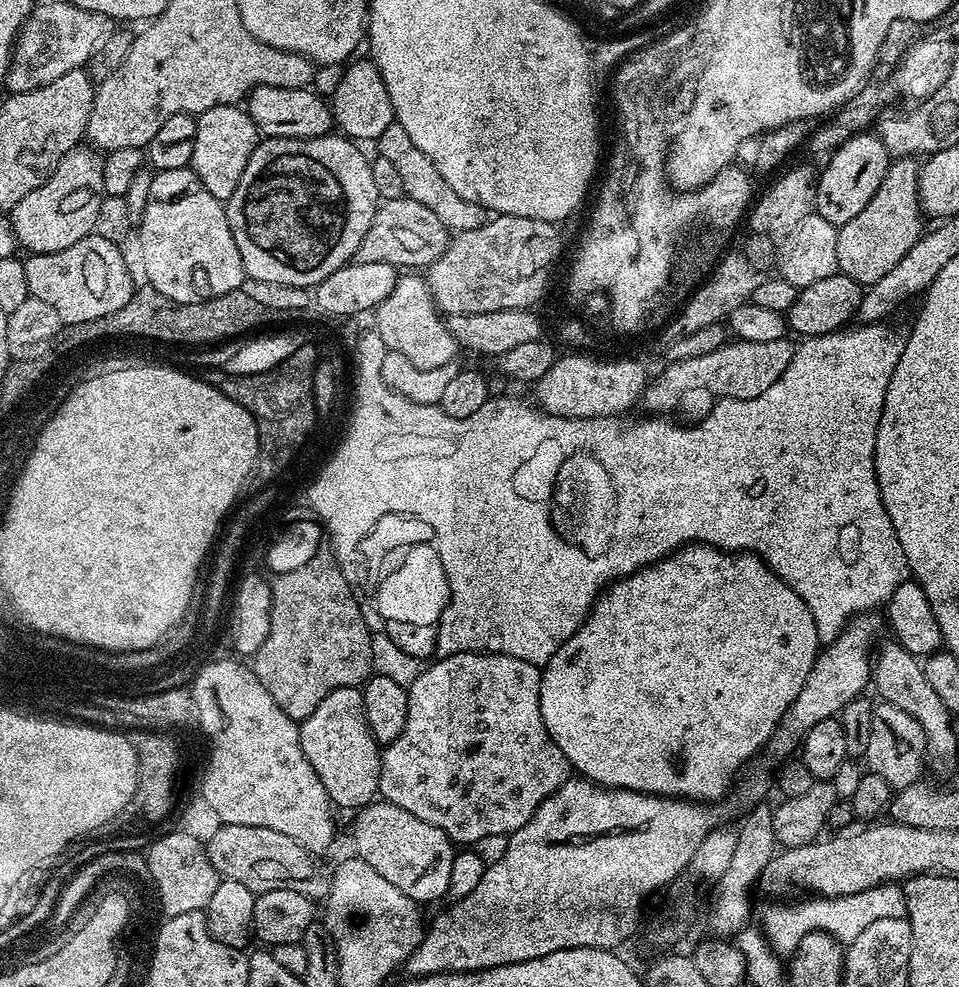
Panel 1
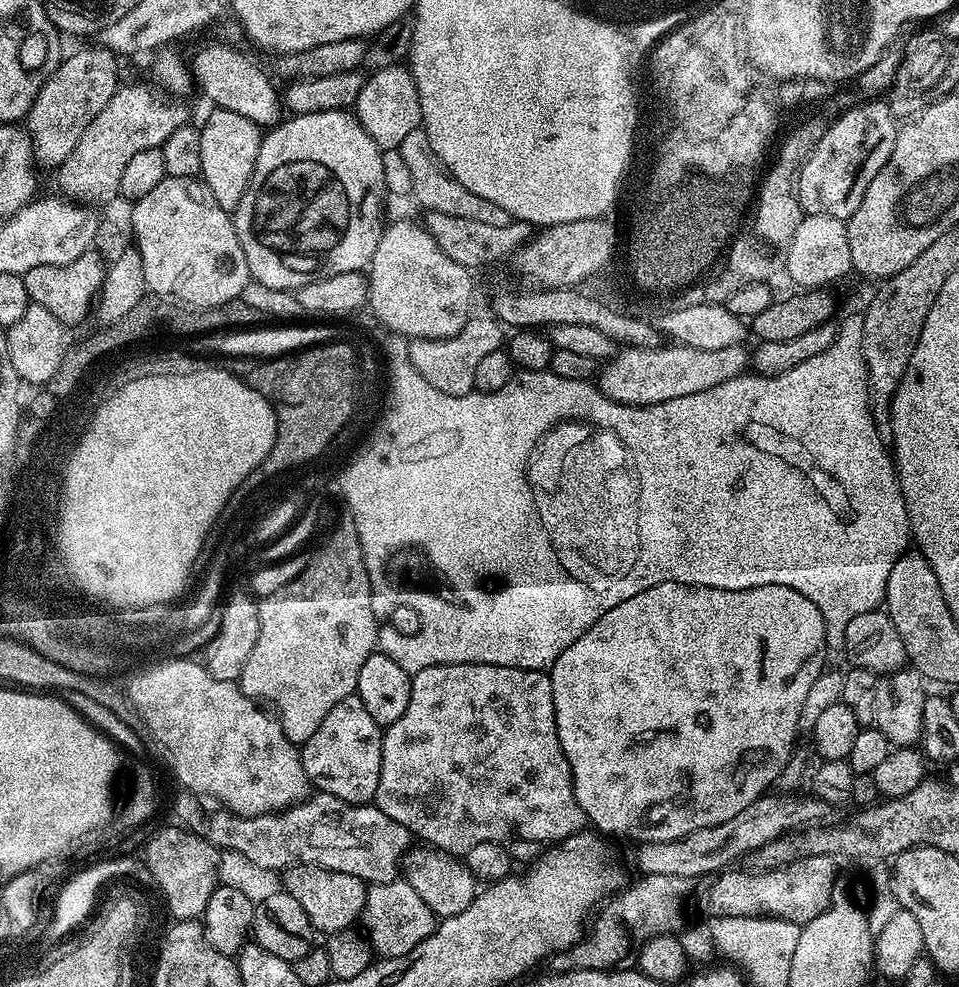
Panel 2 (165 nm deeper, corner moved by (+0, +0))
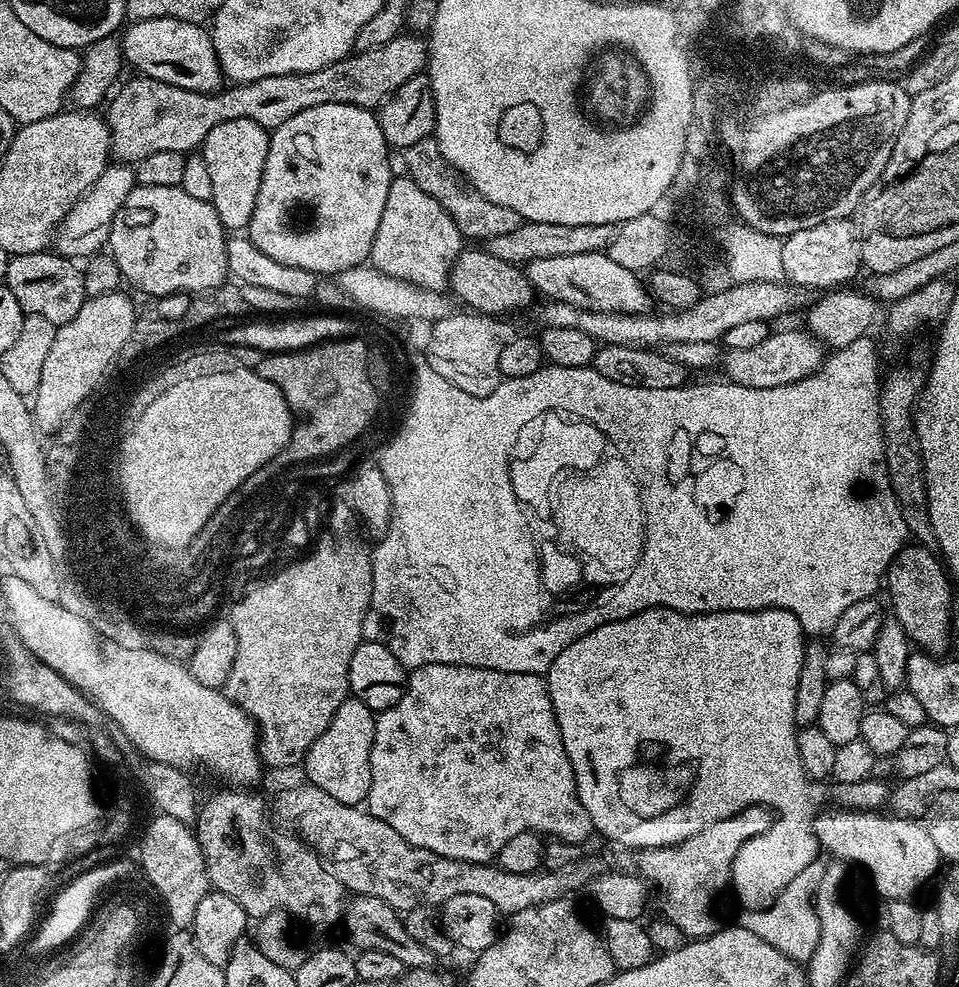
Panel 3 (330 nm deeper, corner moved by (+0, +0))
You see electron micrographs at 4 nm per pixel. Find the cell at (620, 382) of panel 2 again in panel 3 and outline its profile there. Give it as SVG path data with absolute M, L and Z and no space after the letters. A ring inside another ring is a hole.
M776 332L766 338L766 342L758 342L758 346L745 348L729 347L723 353L722 371L727 379L738 386L747 388L773 388L786 386L790 382L798 382L819 370L824 362L826 349L811 332Z

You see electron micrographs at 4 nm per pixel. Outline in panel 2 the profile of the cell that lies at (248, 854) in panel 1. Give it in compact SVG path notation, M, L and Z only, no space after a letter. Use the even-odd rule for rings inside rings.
M297 864L283 873L283 887L306 910L306 918L310 918L313 929L317 933L331 934L346 932L353 927L352 924L364 915L364 903L369 885L354 878L350 874L342 874L334 870L326 870L309 864Z

